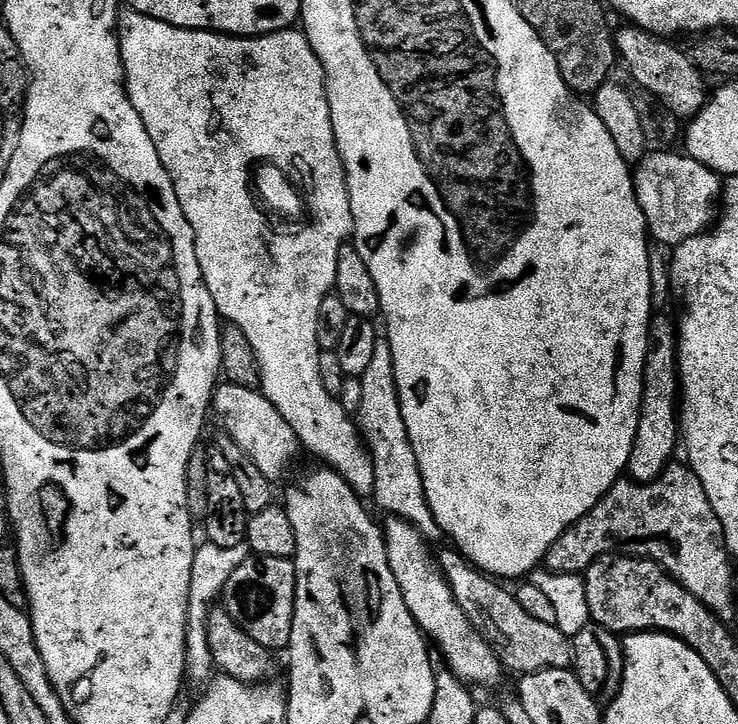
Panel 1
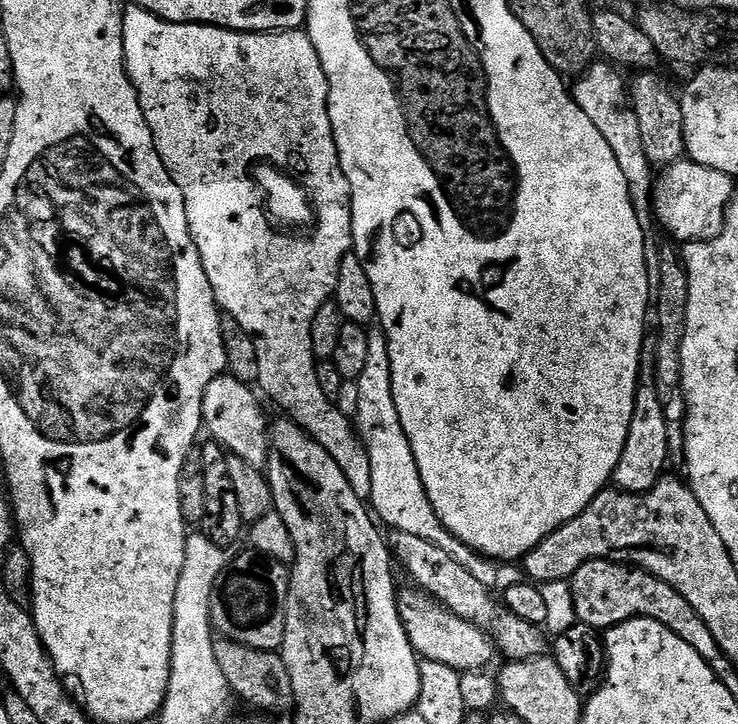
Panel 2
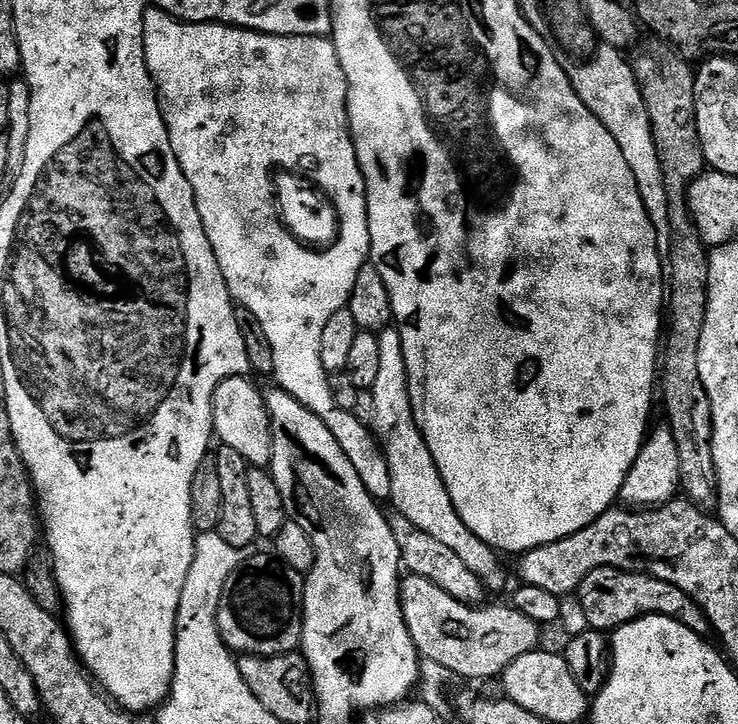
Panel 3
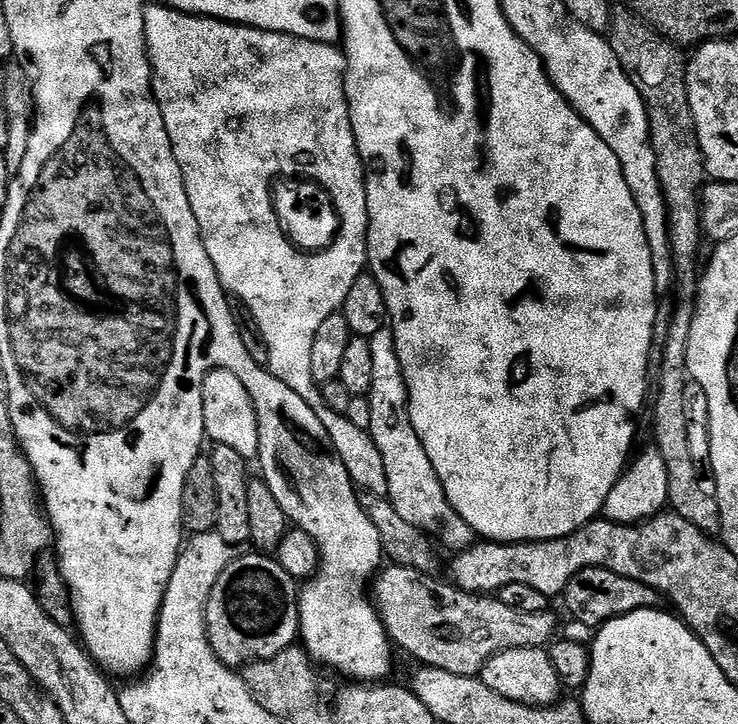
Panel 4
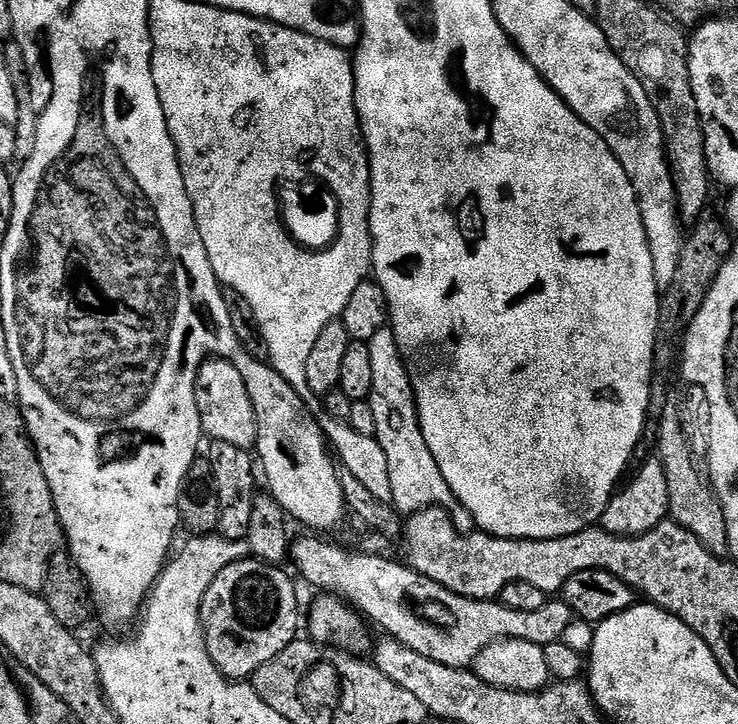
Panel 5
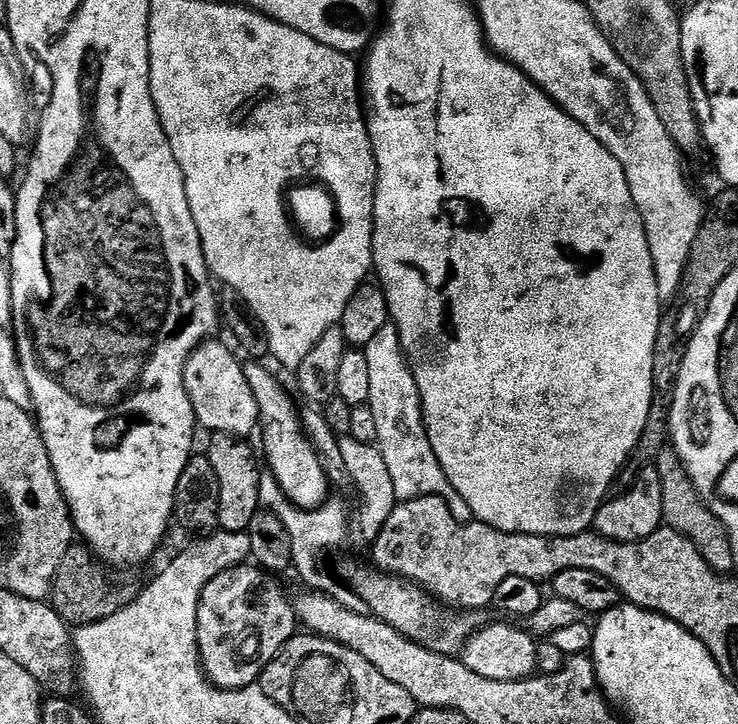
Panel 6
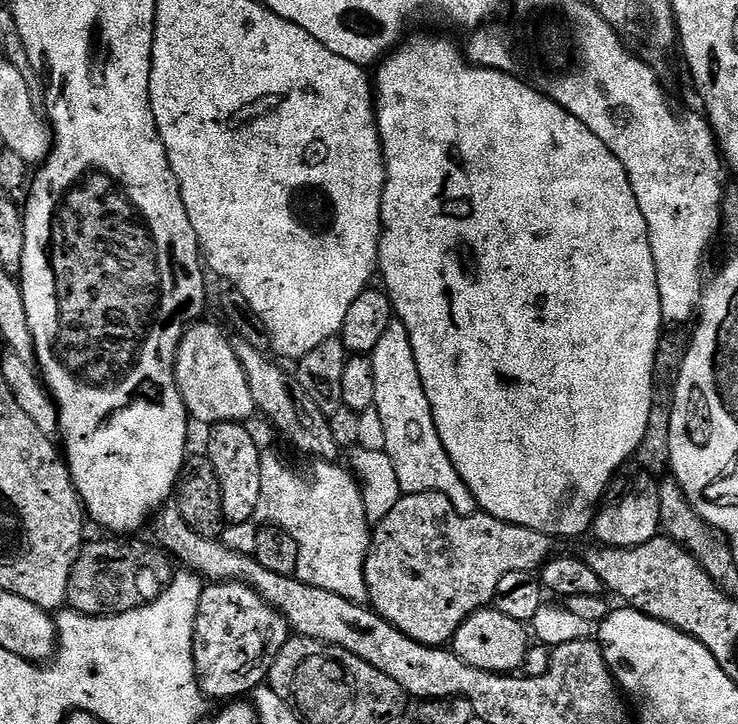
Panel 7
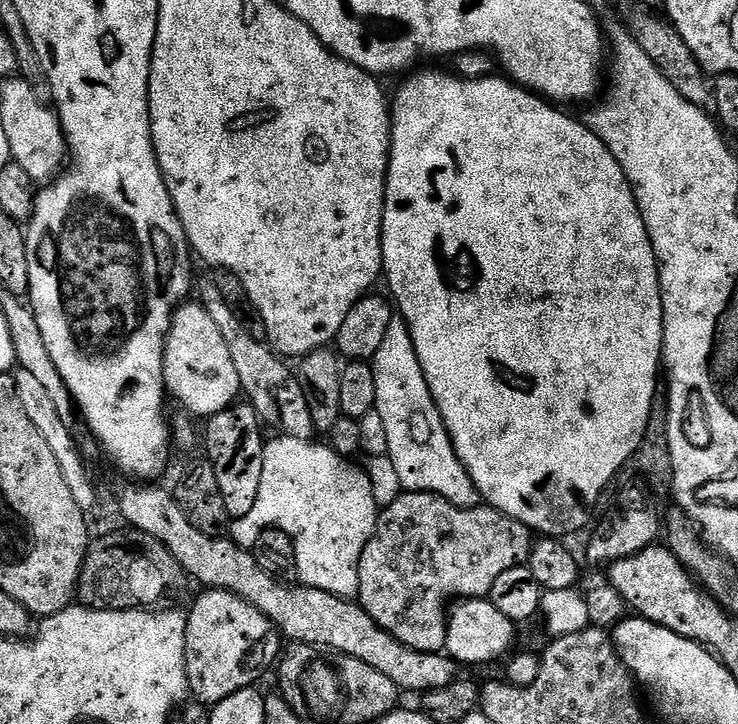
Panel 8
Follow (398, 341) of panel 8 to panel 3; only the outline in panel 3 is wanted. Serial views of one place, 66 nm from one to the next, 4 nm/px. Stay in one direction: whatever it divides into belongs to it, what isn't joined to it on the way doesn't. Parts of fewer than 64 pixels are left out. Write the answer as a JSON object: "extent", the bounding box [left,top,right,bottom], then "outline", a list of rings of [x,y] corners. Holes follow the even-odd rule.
{"extent":[370,338,508,593],"outline":[[[386,338],[380,340],[380,353],[378,354],[378,374],[374,378],[374,382],[372,383],[370,389],[370,395],[372,395],[372,424],[370,420],[370,428],[374,433],[379,447],[382,449],[384,453],[384,457],[386,458],[386,462],[388,463],[388,474],[390,476],[390,504],[393,504],[396,509],[394,509],[395,515],[401,516],[402,518],[406,518],[406,522],[410,522],[413,526],[416,527],[419,532],[422,534],[428,534],[430,538],[434,538],[434,542],[438,542],[441,546],[446,546],[446,550],[450,550],[453,552],[455,556],[460,558],[462,562],[466,564],[466,570],[470,570],[474,573],[477,578],[484,584],[485,589],[489,593],[491,592],[500,592],[504,588],[504,583],[507,582],[508,576],[504,572],[500,572],[500,564],[496,559],[498,559],[497,553],[493,551],[491,548],[487,548],[457,517],[455,516],[455,512],[451,508],[451,504],[447,500],[447,492],[445,491],[443,484],[441,482],[440,476],[437,474],[436,464],[432,461],[432,456],[428,453],[428,448],[424,445],[424,439],[421,436],[420,432],[416,429],[416,423],[412,419],[411,405],[408,403],[408,380],[405,378],[405,366],[404,366],[404,356],[400,353],[400,345],[399,343],[386,340]]]}

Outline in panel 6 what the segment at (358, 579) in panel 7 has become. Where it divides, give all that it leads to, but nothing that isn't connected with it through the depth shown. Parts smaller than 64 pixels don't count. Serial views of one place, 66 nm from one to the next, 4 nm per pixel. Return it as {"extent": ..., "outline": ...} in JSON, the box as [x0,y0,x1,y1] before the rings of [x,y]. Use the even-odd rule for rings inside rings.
{"extent":[260,470,369,615],"outline":[[[267,470],[261,471],[260,474],[260,503],[265,509],[275,513],[278,518],[282,518],[282,522],[292,539],[295,563],[308,568],[307,587],[332,596],[339,604],[354,610],[358,614],[369,615],[368,606],[357,594],[355,587],[349,586],[347,583],[345,583],[346,585],[339,584],[334,577],[327,576],[320,569],[320,563],[324,560],[324,552],[330,551],[331,548],[340,548],[348,540],[347,506],[342,501],[332,498],[322,508],[300,508],[289,500],[288,495],[280,488],[272,473]]]}

